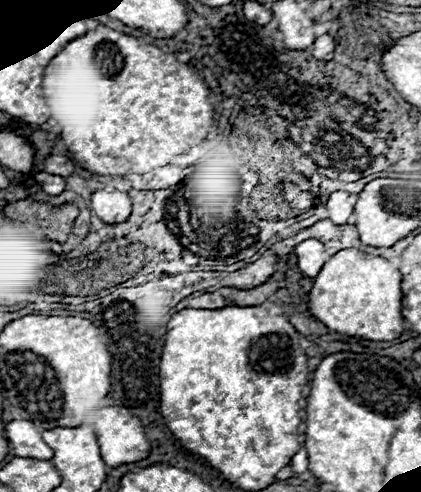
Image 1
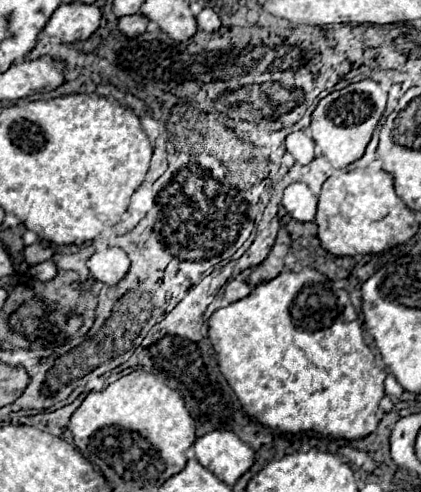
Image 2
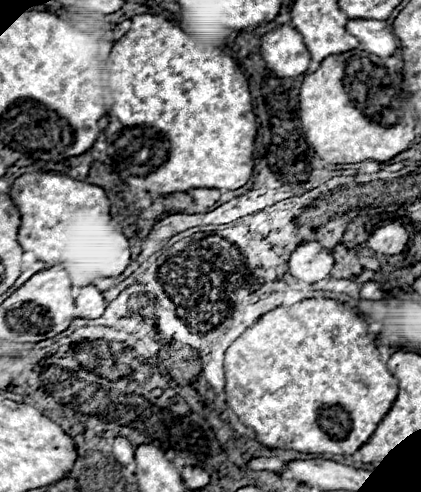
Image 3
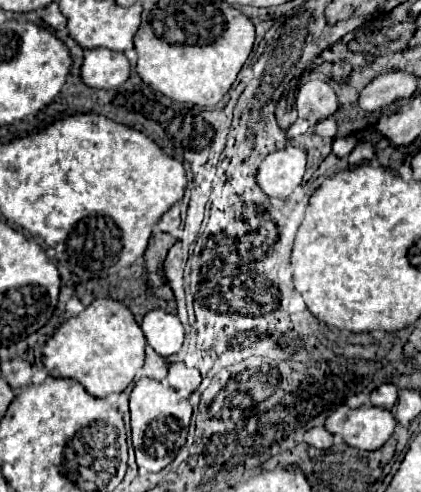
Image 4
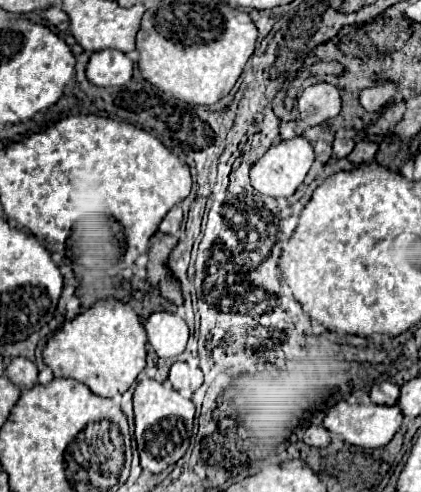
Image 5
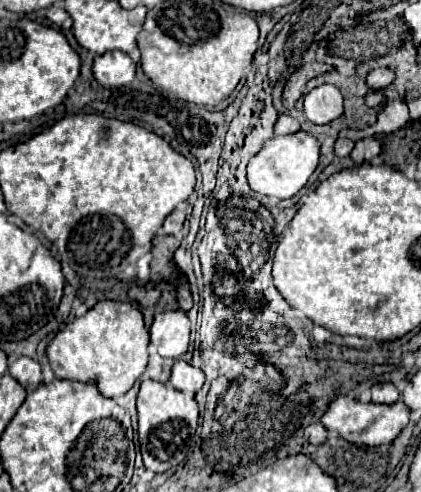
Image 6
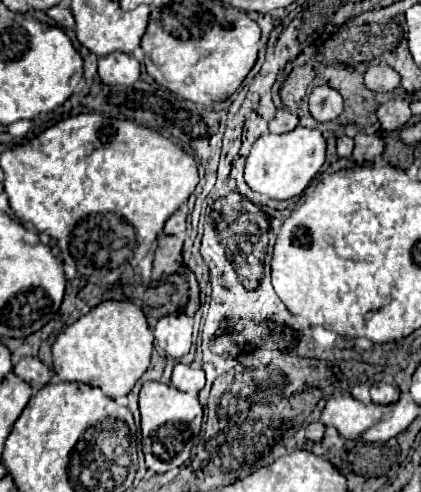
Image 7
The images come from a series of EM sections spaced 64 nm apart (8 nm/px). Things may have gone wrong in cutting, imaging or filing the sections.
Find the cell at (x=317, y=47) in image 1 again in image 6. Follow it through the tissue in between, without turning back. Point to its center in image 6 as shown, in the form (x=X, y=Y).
(x=316, y=434)

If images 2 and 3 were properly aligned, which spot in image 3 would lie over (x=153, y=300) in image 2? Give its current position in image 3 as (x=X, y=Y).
(x=285, y=220)

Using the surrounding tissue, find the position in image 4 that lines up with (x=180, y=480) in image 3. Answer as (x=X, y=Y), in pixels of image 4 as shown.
(x=378, y=412)

